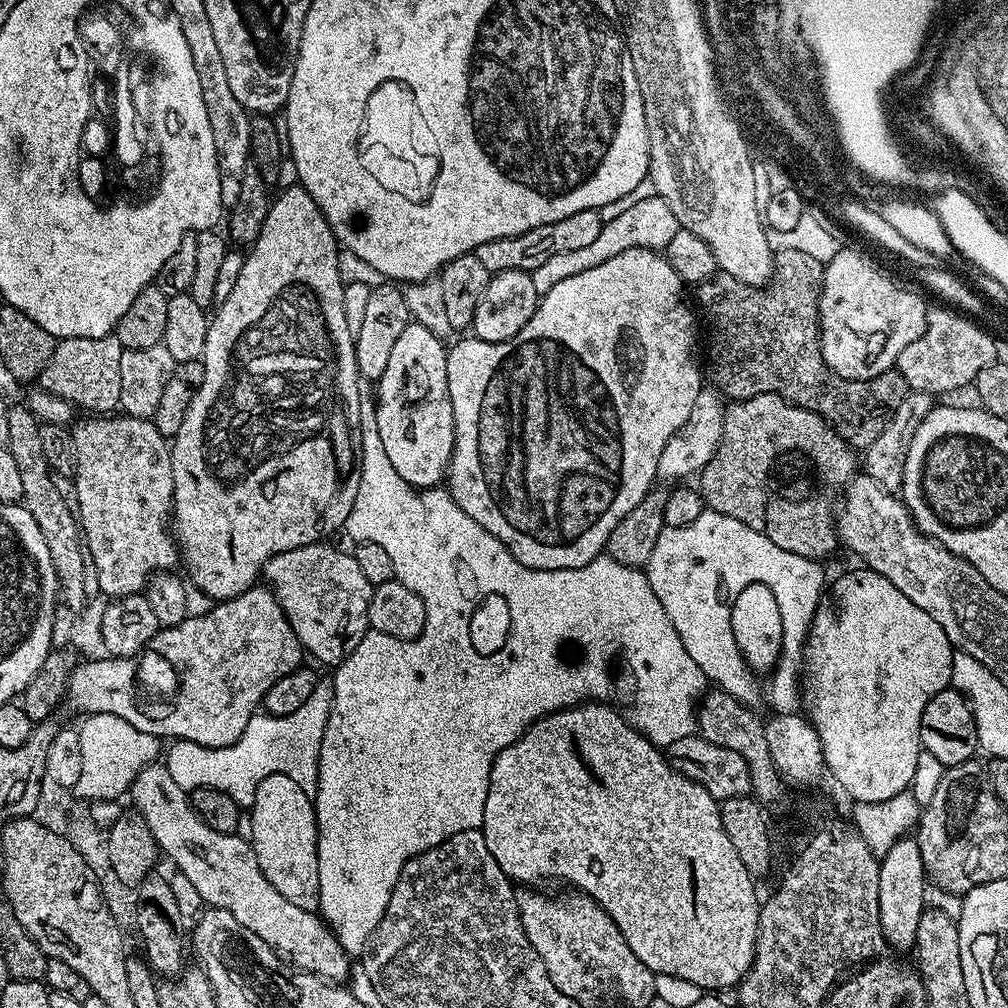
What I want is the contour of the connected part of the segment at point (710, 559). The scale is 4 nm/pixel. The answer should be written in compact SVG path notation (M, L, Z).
M705 510L702 514L698 514L698 518L694 518L694 522L690 522L690 526L678 526L677 528L665 526L662 530L662 534L658 534L658 543L654 546L654 550L650 554L650 562L646 565L646 575L650 582L650 590L654 590L654 594L658 594L658 602L662 602L662 610L666 610L666 614L670 614L670 622L674 622L674 630L678 630L678 638L682 638L682 646L686 646L686 654L690 654L690 658L694 658L694 662L698 662L698 670L702 670L705 681L711 682L717 689L728 692L729 695L747 706L758 705L756 703L760 700L760 684L756 681L759 680L757 673L753 672L752 669L748 667L748 663L742 658L742 654L738 650L738 642L734 642L732 607L738 598L738 594L742 594L742 590L746 590L746 586L761 584L772 591L774 598L780 604L782 650L780 652L780 661L776 663L776 667L773 668L770 673L770 679L772 679L772 681L768 684L768 696L772 699L773 706L776 707L773 709L775 709L777 713L782 713L793 711L802 700L802 661L804 659L804 644L808 641L808 631L812 625L816 607L820 604L820 598L826 591L824 572L820 567L821 565L817 563L817 561L811 560L810 558L802 558L798 554L790 554L790 550L782 550L782 546L774 546L774 542L770 542L770 538L766 538L766 534L762 534L758 530L750 530L750 526L738 522L738 518L730 518L726 514L718 514L711 510Z

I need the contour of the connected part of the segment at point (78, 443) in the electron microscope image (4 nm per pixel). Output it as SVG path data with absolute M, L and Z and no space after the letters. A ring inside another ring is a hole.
M96 414L91 418L84 418L88 420L77 419L74 427L71 429L71 434L74 442L74 450L77 454L77 468L74 475L75 484L77 486L78 494L78 523L82 533L82 543L84 546L90 548L92 558L94 558L94 566L98 569L98 586L100 587L101 593L108 598L123 598L125 596L134 596L143 593L147 589L151 579L156 575L157 572L166 572L175 569L178 564L178 545L174 539L173 533L170 531L170 517L172 515L172 499L174 498L174 470L172 469L172 449L169 441L162 434L158 434L158 426L154 426L154 422L150 418L138 418L137 416L125 416L123 414Z

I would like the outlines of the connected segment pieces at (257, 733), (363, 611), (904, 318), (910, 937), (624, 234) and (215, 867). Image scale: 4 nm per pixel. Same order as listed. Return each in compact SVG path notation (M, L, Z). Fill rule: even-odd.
M317 682L314 694L310 694L310 698L306 698L306 702L302 702L302 706L294 710L294 714L282 717L254 715L238 742L220 748L220 760L228 760L228 752L232 752L232 780L220 780L220 784L236 784L230 798L234 798L241 810L251 809L258 782L262 782L262 778L270 774L286 774L294 778L294 782L307 785L312 790L318 786L322 734L326 730L331 709L331 691L326 690L323 683ZM236 792L244 792L244 796L236 796Z
M332 542L298 546L298 550L286 550L282 554L274 554L274 558L266 562L262 576L267 587L271 588L272 593L278 598L286 618L294 632L298 634L300 644L309 657L313 656L314 659L321 660L329 666L338 665L370 631L368 611L374 585L368 581L366 574L362 574L362 569L358 567L355 555L351 551L339 552Z
M840 246L828 263L824 264L824 277L820 291L820 349L822 358L831 372L837 372L841 378L851 380L869 380L878 378L878 374L893 371L898 354L910 346L922 334L928 325L929 305L916 292L908 288L899 288L870 257L856 248Z
M905 838L894 842L890 850L880 860L878 870L878 918L880 932L888 947L897 953L915 949L918 938L918 918L924 913L924 885L926 873L922 862L922 850L918 850L915 838Z
M661 196L644 198L635 203L633 207L628 207L627 211L623 211L618 218L604 222L602 234L598 234L598 238L593 243L578 250L562 250L558 254L550 254L550 258L546 258L546 262L542 262L542 266L538 266L530 274L536 295L537 297L544 296L550 290L554 290L558 282L563 282L566 278L574 278L574 274L582 274L593 266L602 266L602 262L626 250L635 248L662 250L680 229L678 218L674 218L674 210L670 210L670 206Z
M164 762L144 765L132 782L131 796L131 807L139 812L140 817L150 826L150 834L154 834L161 853L176 863L177 870L188 879L189 886L205 900L205 905L234 914L234 918L238 918L238 922L242 922L246 930L258 934L258 938L262 938L262 942L266 942L266 946L270 946L270 950L274 950L274 954L278 954L278 958L285 964L290 964L302 972L312 972L329 982L344 982L348 976L349 949L344 947L316 912L302 910L302 906L286 902L286 898L282 898L282 894L278 894L278 890L274 890L270 882L266 882L266 874L262 874L262 866L258 866L258 858L245 837L243 840L240 834L214 830L192 809L189 793L174 782L173 775Z

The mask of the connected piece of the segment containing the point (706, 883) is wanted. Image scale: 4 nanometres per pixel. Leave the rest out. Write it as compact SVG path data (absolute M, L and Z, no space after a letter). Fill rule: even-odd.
M585 702L575 704L572 708L564 708L561 712L552 712L548 716L543 716L540 720L535 720L514 743L506 746L506 750L499 752L490 774L490 786L486 794L482 831L486 838L486 846L490 849L490 854L494 854L494 862L498 862L498 866L502 866L502 870L508 875L509 880L517 885L524 884L520 886L536 886L539 885L536 884L539 880L561 880L564 886L571 886L575 891L594 898L594 902L598 902L598 906L602 906L602 910L606 910L606 914L610 914L610 918L614 918L618 930L622 930L622 938L626 938L626 946L630 946L630 950L634 950L635 956L638 957L638 962L642 962L642 966L646 966L651 972L655 972L656 975L670 974L674 978L686 978L686 982L694 982L694 986L698 986L701 990L720 990L716 988L735 989L740 981L744 979L744 975L750 970L750 966L756 957L756 935L758 934L762 900L761 897L756 897L757 881L746 870L746 866L742 866L742 858L738 858L738 850L734 850L734 845L730 842L730 834L726 834L726 830L722 826L722 814L720 813L718 801L706 789L698 786L698 782L678 774L678 770L671 768L668 764L667 755L657 745L648 741L643 734L637 732L635 728L631 728L623 715L617 712L611 704Z

